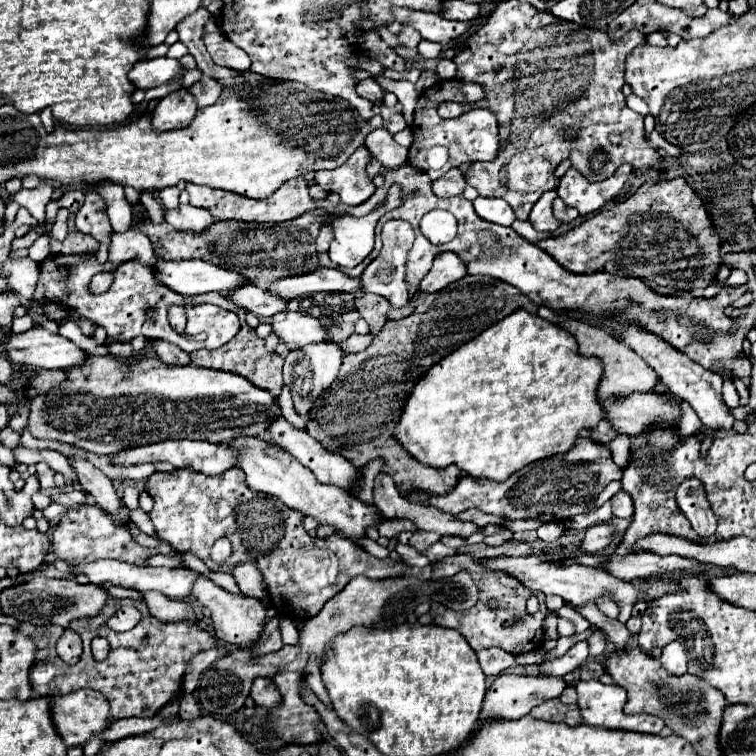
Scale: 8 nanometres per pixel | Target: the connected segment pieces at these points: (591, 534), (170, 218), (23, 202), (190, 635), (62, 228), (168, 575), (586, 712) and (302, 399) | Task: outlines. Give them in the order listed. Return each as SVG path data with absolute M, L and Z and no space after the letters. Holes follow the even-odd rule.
M605 523L589 527L583 541L581 541L581 549L587 551L587 553L595 553L595 551L607 547L609 541L611 541L611 533L613 533L613 529Z
M181 205L179 209L165 211L165 221L175 229L181 229L183 233L205 233L205 229L209 229L209 225L213 225L215 219L205 209Z
M43 183L35 189L21 189L13 195L9 195L9 201L19 203L33 217L45 217L45 205L51 201L51 197L53 197L53 187L49 183Z
M115 599L105 605L105 611L99 613L97 617L83 617L77 621L69 623L69 629L79 631L83 639L83 655L75 665L63 663L59 657L55 659L53 655L53 665L57 667L57 675L51 683L47 685L35 685L33 691L37 695L47 695L47 697L59 697L65 693L73 693L77 689L95 689L103 693L109 703L111 703L111 721L123 719L123 717L153 717L157 715L165 705L169 705L173 699L177 699L181 685L183 685L183 675L189 665L189 661L195 657L195 653L203 653L215 647L217 639L205 631L199 629L197 625L189 623L161 623L155 617L149 615L147 607L143 601L133 601L133 599ZM123 605L133 605L141 613L141 621L125 633L117 633L105 627L105 621L115 615L117 609ZM95 635L101 635L109 641L111 651L105 661L97 663L91 657L91 639Z
M61 207L59 213L57 213L57 221L55 221L53 231L51 231L51 235L53 235L57 241L63 241L65 235L67 235L67 215L69 215L69 211L67 211L65 207Z
M105 559L105 561L91 561L85 565L75 565L71 567L71 571L81 571L89 583L93 585L119 585L125 589L135 589L135 591L159 591L163 595L167 595L169 599L185 599L191 593L191 585L197 577L195 571L189 569L167 569L167 567L139 567L139 565L129 565L123 561L113 561L113 559Z
M577 681L575 685L579 695L579 707L583 715L583 723L591 727L605 727L605 729L621 729L621 731L637 731L637 733L659 733L663 729L663 721L655 715L639 713L639 715L627 715L623 713L625 703L625 691L619 685L603 685L601 681Z
M321 341L321 343L313 343L289 351L283 365L283 381L293 395L293 405L297 415L301 417L309 415L315 399L337 379L339 367L341 367L341 347L337 347L331 341Z

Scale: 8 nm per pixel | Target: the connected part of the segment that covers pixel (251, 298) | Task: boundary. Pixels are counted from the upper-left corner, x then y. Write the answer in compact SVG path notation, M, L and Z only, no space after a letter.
M251 283L243 285L241 289L235 289L229 297L235 301L235 305L239 305L255 315L263 315L263 317L271 317L279 311L287 311L287 305L289 305L289 301L285 301L269 291L263 291Z

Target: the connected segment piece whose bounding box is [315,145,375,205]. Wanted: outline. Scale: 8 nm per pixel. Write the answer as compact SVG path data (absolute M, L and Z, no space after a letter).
M361 145L341 167L333 171L317 171L315 183L329 193L337 193L345 205L361 205L375 193L375 185L365 175L369 161L371 153Z

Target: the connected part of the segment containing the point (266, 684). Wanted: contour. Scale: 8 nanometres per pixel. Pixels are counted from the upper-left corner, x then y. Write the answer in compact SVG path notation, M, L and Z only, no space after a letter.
M263 677L253 681L249 697L255 701L255 705L265 707L265 709L271 709L271 707L275 707L281 701L281 695L277 693L273 681L271 679L263 679Z

